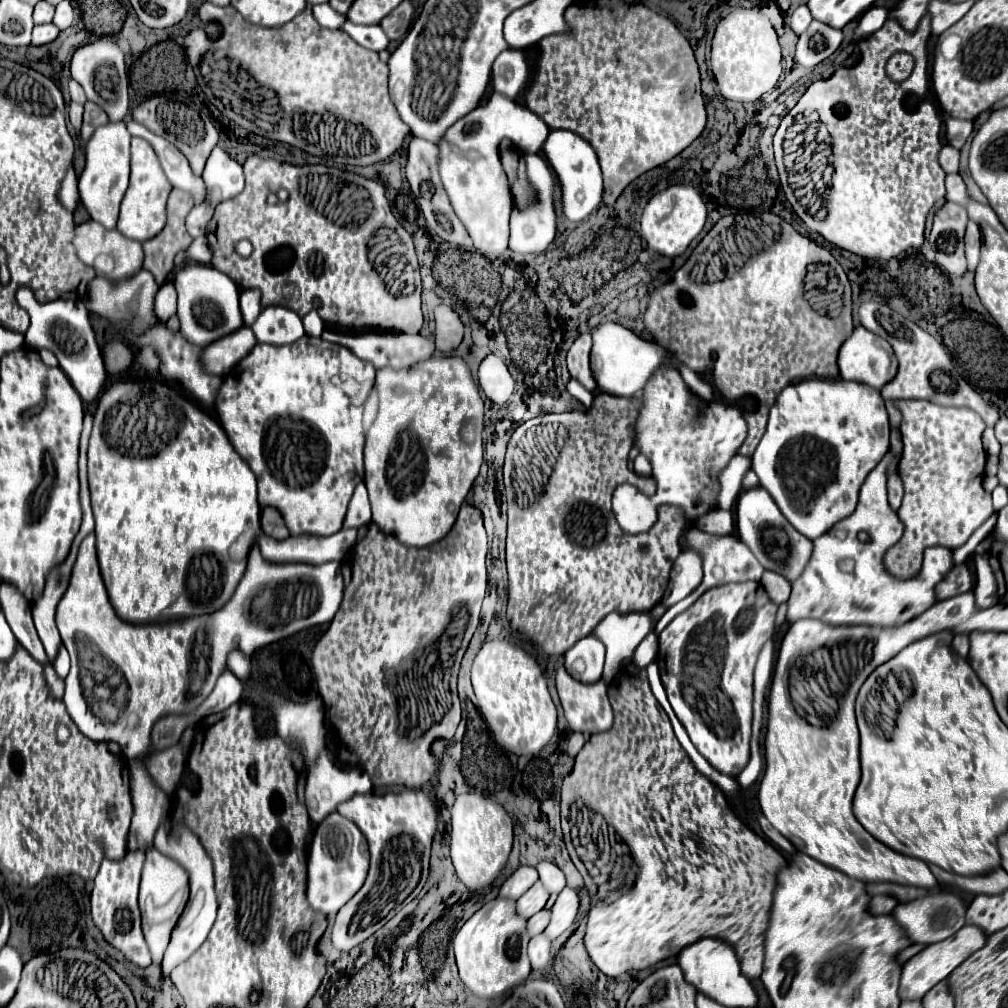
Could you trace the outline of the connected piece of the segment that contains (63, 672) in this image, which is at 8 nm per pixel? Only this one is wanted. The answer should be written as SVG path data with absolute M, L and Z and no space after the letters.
M65 647L59 649L59 653L57 653L55 661L53 661L53 667L55 667L55 673L57 673L61 679L67 677L67 673L69 673L69 655L67 655L67 649L65 649Z

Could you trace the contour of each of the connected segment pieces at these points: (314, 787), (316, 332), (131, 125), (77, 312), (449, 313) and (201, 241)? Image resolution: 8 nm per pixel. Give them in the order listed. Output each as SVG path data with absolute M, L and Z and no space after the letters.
M321 751L319 759L315 759L315 763L311 765L311 771L307 777L305 805L307 805L311 821L321 823L329 813L333 813L337 809L339 803L351 799L357 793L369 793L369 791L371 791L371 779L363 769L357 769L357 767L345 769L339 761L335 761L335 757L329 751Z
M311 311L311 313L307 313L303 317L303 325L305 325L305 333L309 337L321 337L321 333L323 333L323 321L319 319L319 315L315 311Z
M129 121L127 123L127 129L133 137L141 137L141 139L147 139L153 147L153 151L157 153L159 157L159 163L167 175L167 179L171 181L171 185L175 189L181 189L181 191L189 191L193 193L195 201L199 203L203 199L203 193L205 193L205 185L203 185L203 179L201 177L195 177L185 155L175 149L175 145L167 143L167 139L151 133L147 127L135 123L135 121Z
M29 289L17 291L17 303L23 309L27 309L31 317L31 325L25 333L25 345L53 351L55 357L59 359L59 367L63 369L75 391L81 395L81 399L87 403L97 399L99 393L103 391L107 373L103 367L101 349L97 345L93 327L89 323L89 311L85 309L85 305L81 301L63 301L63 299L51 303L37 303Z
M439 305L435 309L435 323L437 323L437 329L435 329L437 351L447 353L457 349L465 331L459 315L449 305Z
M205 235L197 237L187 251L179 253L179 255L175 257L175 263L181 265L185 259L193 259L193 261L203 263L203 265L207 265L207 263L211 261L211 249L209 249L209 245L207 245L207 237L205 237Z

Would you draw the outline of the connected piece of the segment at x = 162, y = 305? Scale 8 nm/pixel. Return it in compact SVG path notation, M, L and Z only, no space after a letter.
M157 295L155 297L155 313L161 321L167 321L177 313L177 295Z

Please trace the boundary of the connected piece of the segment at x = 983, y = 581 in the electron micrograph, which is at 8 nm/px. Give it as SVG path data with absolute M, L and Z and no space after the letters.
M975 555L975 567L977 567L977 585L973 589L975 603L979 609L993 607L995 603L999 603L999 599L997 599L997 585L987 555Z

